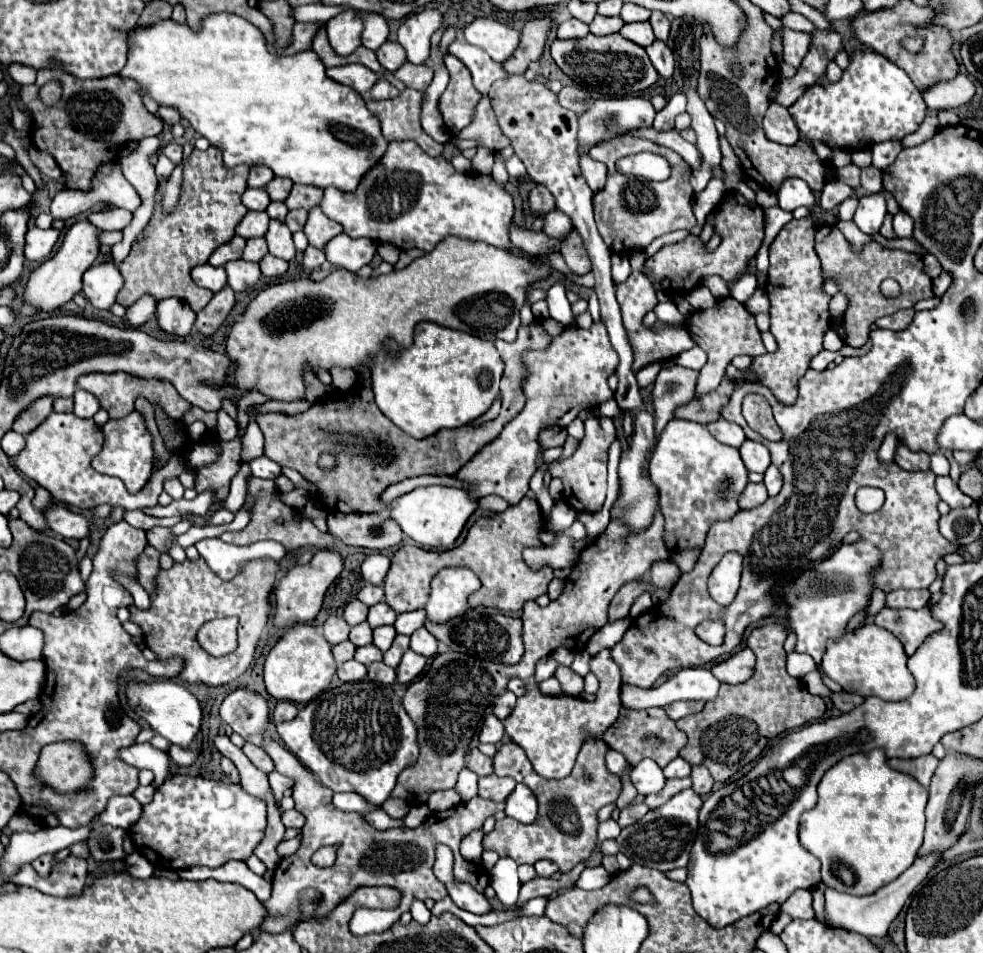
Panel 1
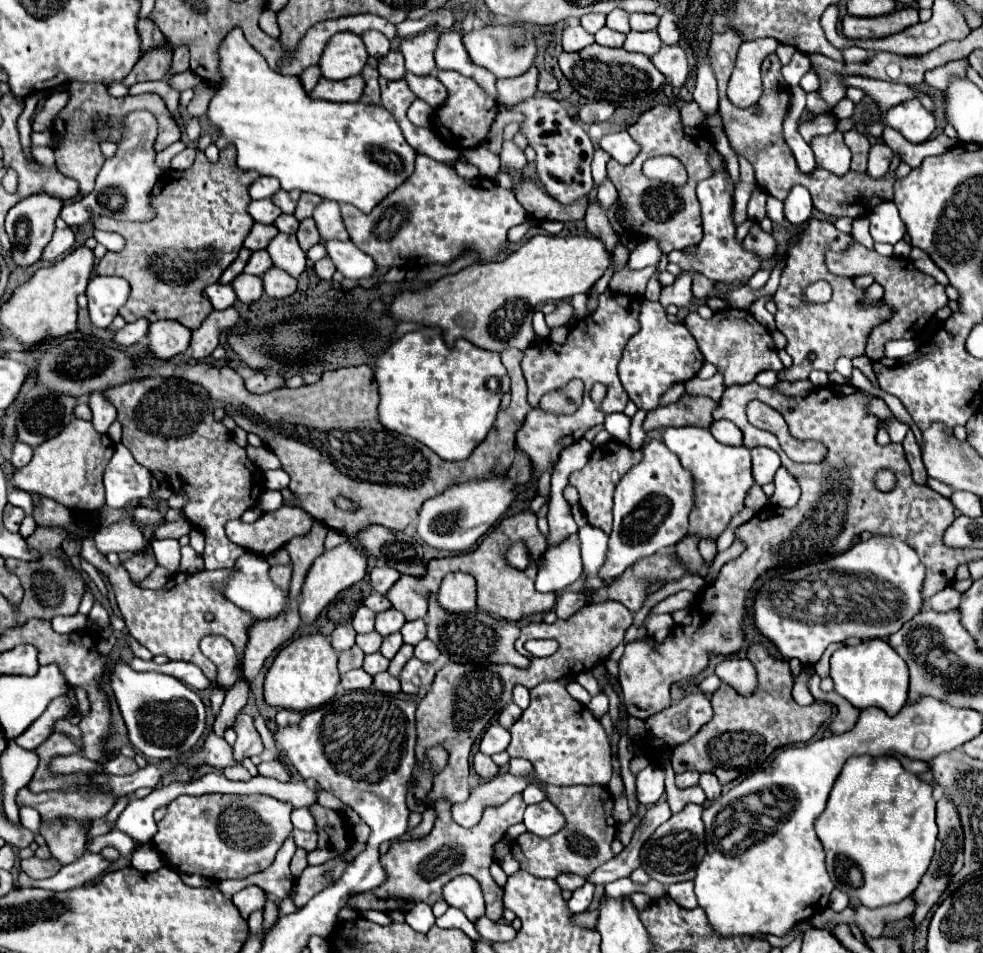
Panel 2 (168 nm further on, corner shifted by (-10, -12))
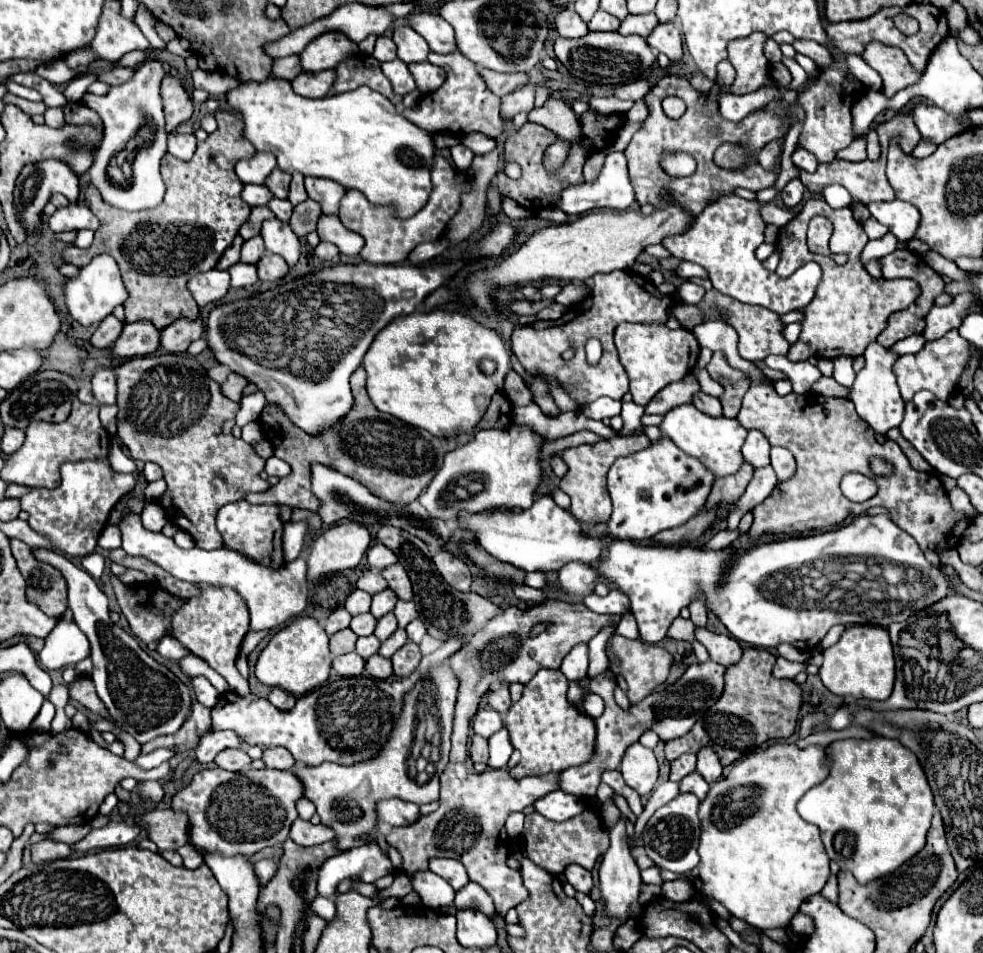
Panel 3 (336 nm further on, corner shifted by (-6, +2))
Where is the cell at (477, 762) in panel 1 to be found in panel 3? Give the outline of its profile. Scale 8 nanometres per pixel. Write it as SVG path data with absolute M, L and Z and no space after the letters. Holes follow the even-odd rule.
M472 736L470 742L470 758L472 762L488 762L488 742L482 736Z

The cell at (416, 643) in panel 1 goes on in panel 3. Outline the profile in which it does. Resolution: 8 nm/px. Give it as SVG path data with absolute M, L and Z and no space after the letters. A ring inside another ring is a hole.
M412 620L412 622L406 626L406 632L408 632L408 640L410 640L410 642L420 644L422 638L424 638L424 634L426 634L426 628L424 628L424 624L422 624L420 620Z

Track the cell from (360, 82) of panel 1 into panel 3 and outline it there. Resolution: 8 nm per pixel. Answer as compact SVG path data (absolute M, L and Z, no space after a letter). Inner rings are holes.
M334 70L324 72L302 72L298 78L292 80L292 88L296 94L304 98L322 98L328 96L334 88Z

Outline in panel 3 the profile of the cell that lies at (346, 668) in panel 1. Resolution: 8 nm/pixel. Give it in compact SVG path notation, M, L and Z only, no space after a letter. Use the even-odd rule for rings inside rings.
M350 652L342 658L334 658L334 664L332 668L338 672L338 676L342 678L350 678L350 676L360 676L364 672L364 660L356 654L356 652Z

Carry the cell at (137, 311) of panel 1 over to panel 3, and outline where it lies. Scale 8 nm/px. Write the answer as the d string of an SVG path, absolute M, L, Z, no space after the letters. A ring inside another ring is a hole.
M110 314L110 316L106 316L106 318L100 322L98 330L92 334L90 342L92 342L96 348L112 346L112 344L118 340L118 336L122 334L124 324L126 324L126 322L118 320L118 318L116 318L116 316L112 316L112 314Z

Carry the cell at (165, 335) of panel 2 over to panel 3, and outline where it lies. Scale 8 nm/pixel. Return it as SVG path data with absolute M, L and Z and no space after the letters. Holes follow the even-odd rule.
M132 322L126 324L120 338L114 344L114 356L134 358L134 356L148 356L160 348L160 334L162 330L156 328L152 322Z

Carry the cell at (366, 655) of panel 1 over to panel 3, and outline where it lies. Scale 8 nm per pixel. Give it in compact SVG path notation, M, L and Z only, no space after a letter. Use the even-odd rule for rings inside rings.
M376 636L358 638L358 642L356 642L356 652L358 652L364 660L368 660L368 658L374 656L374 654L378 654L378 648L380 648L380 640L378 640Z

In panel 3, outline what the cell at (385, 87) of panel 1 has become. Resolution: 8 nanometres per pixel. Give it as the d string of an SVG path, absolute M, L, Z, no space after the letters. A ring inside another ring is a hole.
M396 58L396 60L384 62L380 68L382 68L384 76L392 82L392 90L394 90L394 94L404 96L404 94L408 94L408 92L416 90L414 78L412 78L412 74L410 74L408 66L406 66L402 60L398 60L398 58Z

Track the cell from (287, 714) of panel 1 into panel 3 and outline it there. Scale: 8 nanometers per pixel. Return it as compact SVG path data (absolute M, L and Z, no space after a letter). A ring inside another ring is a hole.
M272 688L268 700L270 700L278 710L290 710L290 708L296 704L296 698L294 698L292 694L280 690L280 688Z

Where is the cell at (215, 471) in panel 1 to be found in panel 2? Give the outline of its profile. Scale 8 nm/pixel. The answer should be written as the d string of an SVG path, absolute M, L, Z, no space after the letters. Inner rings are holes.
M142 378L142 380L130 380L126 384L118 384L114 388L108 388L104 394L118 410L118 422L122 424L122 444L132 452L134 460L148 468L150 472L164 472L168 478L168 484L176 494L186 494L188 502L182 508L184 516L190 520L190 524L200 530L206 538L206 548L202 552L202 560L206 570L220 570L230 568L238 556L244 554L242 548L232 544L224 532L224 524L232 518L240 518L246 510L256 506L262 490L264 480L262 472L248 462L246 450L240 448L234 440L228 428L222 422L214 420L214 404L210 402L208 392L202 388L200 394L198 384L186 382L182 378Z

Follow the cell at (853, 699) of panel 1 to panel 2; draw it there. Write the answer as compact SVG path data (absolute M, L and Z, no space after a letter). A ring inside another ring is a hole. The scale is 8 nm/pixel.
M812 684L810 692L812 692L814 698L820 700L820 702L834 702L834 704L836 704L838 714L834 716L834 720L832 720L830 726L828 726L828 730L830 730L832 734L842 734L842 732L850 730L850 728L856 724L860 710L856 710L854 706L850 706L848 702L844 702L836 692L828 692L828 694L826 694L826 692L820 692L818 684Z

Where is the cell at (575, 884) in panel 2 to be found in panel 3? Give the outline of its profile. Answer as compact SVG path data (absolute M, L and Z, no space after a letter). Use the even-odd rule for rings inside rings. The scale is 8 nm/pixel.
M570 864L570 866L566 866L566 870L562 872L564 876L566 876L566 880L578 890L578 892L590 892L590 888L592 888L592 874L586 870L586 868L582 868L582 866L578 866L578 864Z

